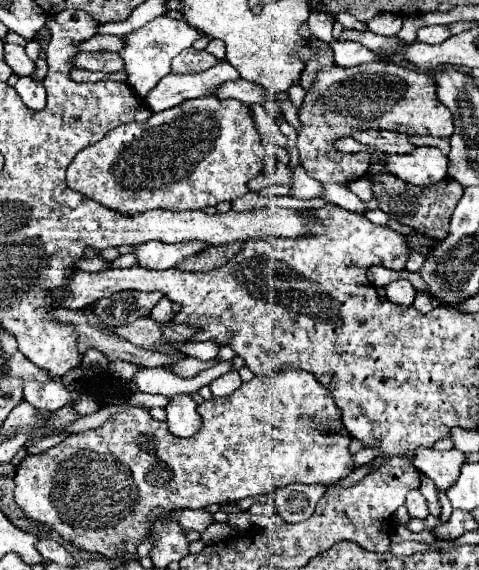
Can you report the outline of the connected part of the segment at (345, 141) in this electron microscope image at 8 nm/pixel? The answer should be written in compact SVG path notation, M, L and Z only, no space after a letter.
M338 138L336 142L334 142L334 146L340 150L340 152L364 152L364 150L368 150L368 152L372 152L372 148L364 148L364 144L356 144L356 140L352 140L352 138Z

